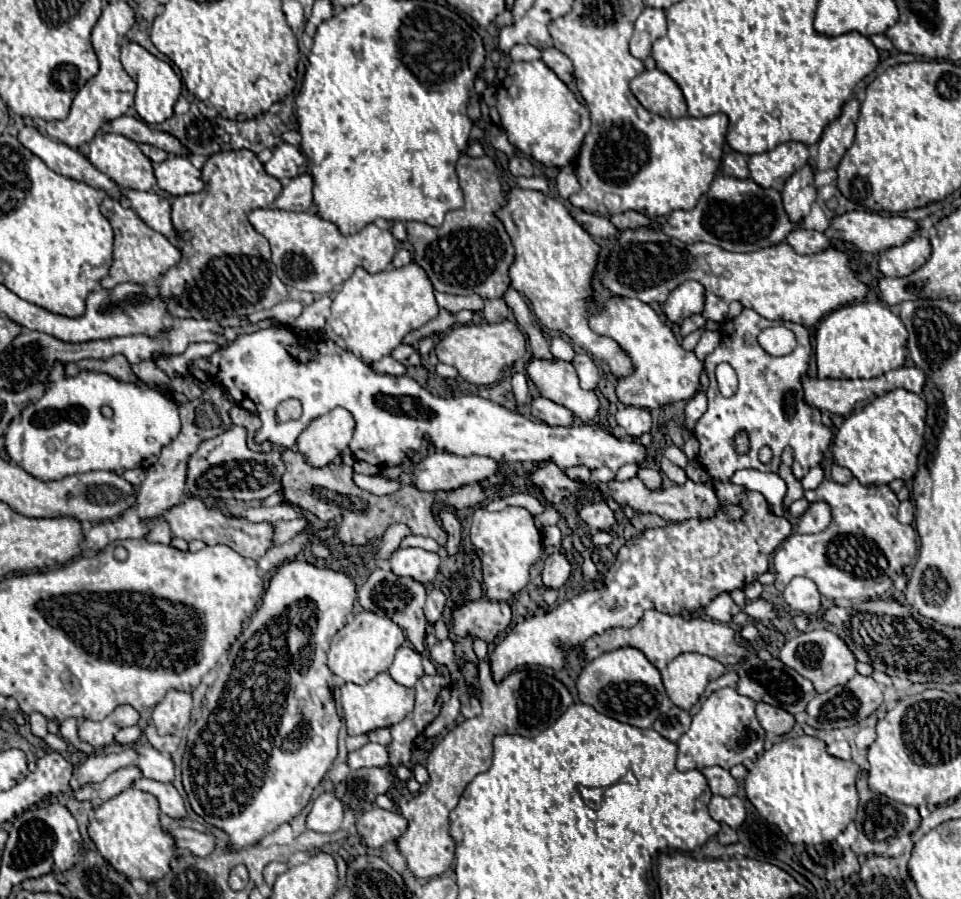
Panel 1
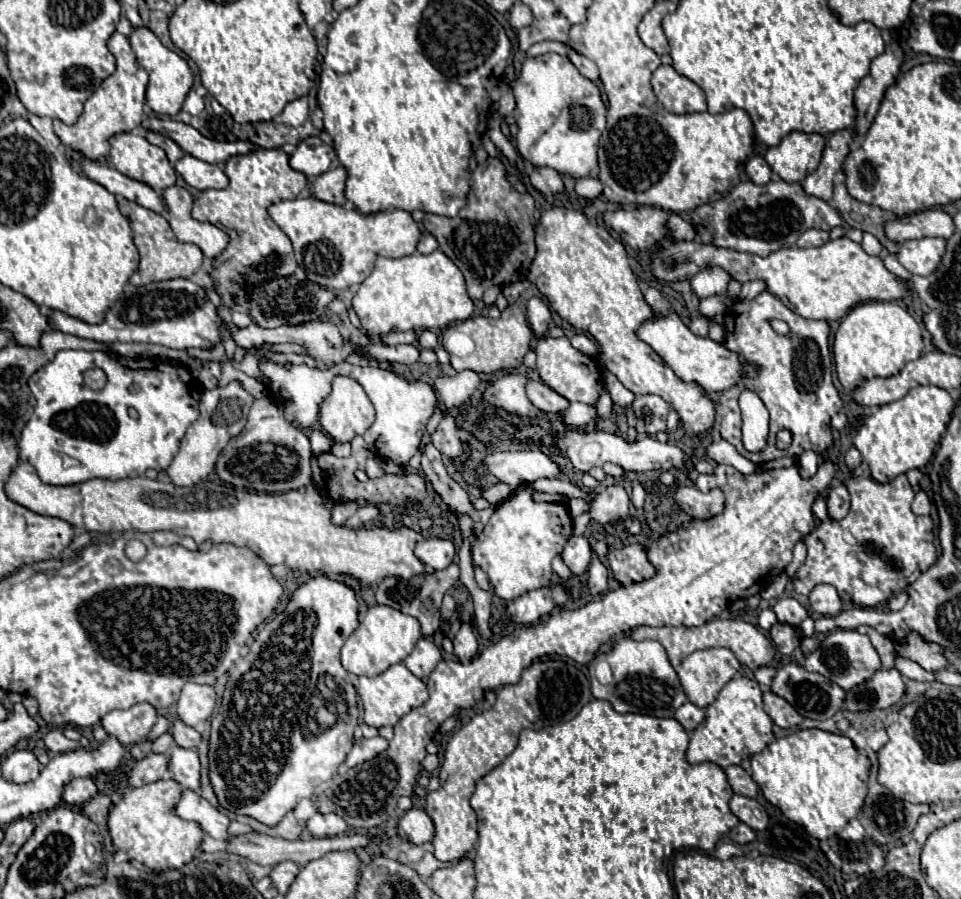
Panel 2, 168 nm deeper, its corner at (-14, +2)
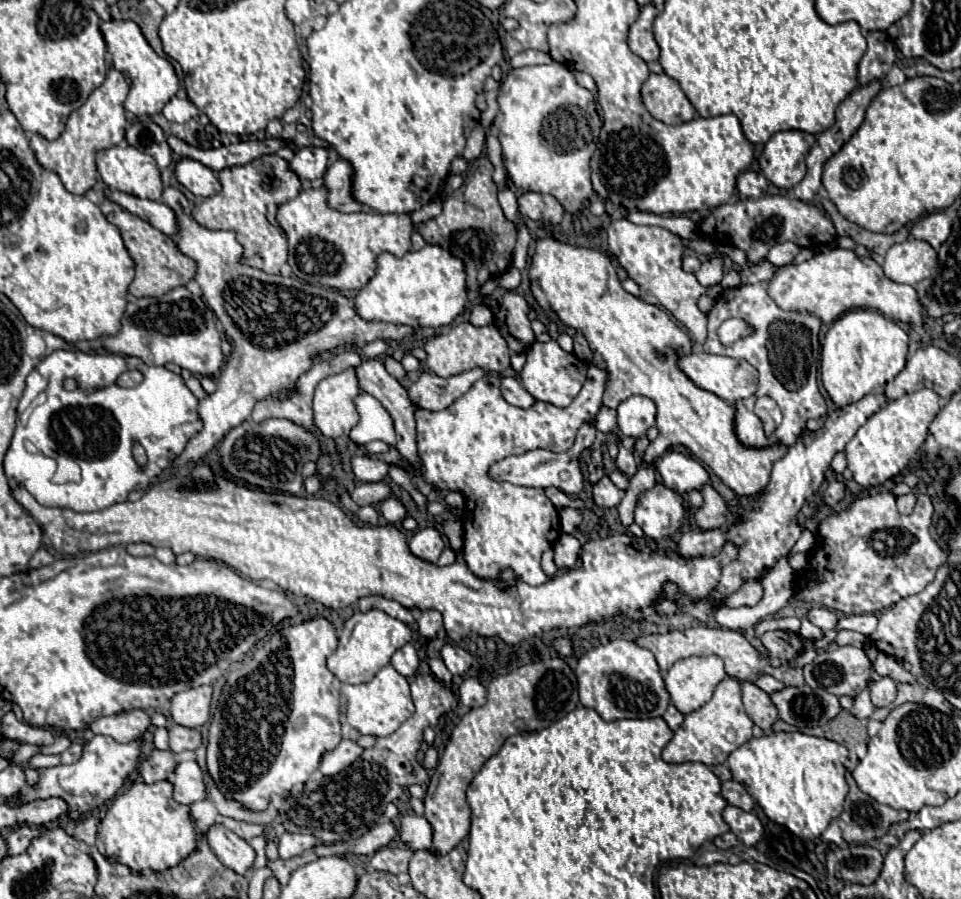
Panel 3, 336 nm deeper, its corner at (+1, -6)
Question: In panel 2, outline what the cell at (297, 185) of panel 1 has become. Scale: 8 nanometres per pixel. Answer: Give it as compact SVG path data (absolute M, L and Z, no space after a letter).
M334 166L332 170L320 174L314 182L310 182L310 196L336 206L348 206L348 200L344 198L344 182L346 170L342 166Z

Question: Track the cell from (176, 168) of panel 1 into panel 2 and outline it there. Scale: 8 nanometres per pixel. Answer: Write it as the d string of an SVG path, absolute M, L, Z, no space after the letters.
M184 154L176 162L174 168L186 180L186 184L190 184L192 188L196 188L200 192L208 190L208 188L226 188L228 186L228 178L220 166L202 162L190 154Z

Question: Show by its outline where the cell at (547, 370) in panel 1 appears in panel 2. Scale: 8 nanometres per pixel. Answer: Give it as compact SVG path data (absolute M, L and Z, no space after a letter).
M566 336L562 338L540 338L536 344L536 368L544 384L548 384L554 392L562 394L570 402L582 402L588 406L594 406L598 402L602 384L602 374L598 368L598 362L590 356L580 354L576 348L572 348L570 340Z

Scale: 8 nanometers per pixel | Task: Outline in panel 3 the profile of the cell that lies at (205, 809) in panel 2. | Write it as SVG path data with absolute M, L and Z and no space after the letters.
M219 824L211 826L207 832L207 840L209 840L209 846L213 848L213 852L217 854L217 858L233 872L245 874L247 870L253 868L255 850L243 838L233 834L231 830L227 830Z

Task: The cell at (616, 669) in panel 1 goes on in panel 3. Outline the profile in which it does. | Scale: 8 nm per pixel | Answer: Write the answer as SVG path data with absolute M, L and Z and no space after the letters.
M615 640L587 650L575 668L579 680L579 698L605 720L617 718L655 718L669 706L669 692L661 678L655 656L631 640Z

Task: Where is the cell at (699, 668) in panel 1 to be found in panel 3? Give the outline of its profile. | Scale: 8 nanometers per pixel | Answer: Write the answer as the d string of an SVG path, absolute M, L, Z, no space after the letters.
M691 656L675 662L665 676L673 706L681 714L699 710L709 702L715 686L725 678L723 662L717 656Z

